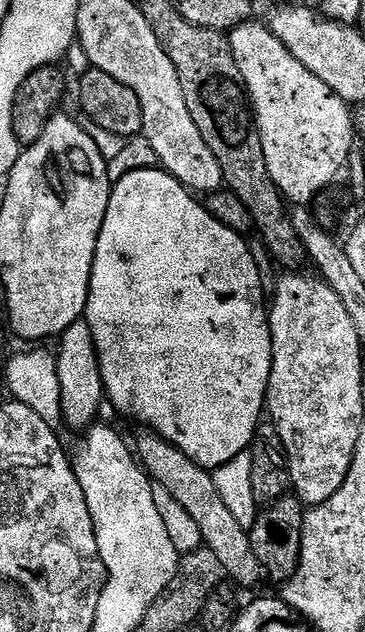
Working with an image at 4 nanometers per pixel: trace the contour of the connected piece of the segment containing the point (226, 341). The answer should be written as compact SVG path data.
M163 169L135 171L115 180L92 266L94 273L90 277L86 322L90 325L94 337L107 402L112 402L126 418L141 423L144 426L141 428L170 441L199 467L215 469L226 465L226 461L234 461L238 453L249 450L256 429L262 422L272 368L272 334L268 324L269 308L266 306L266 294L259 277L258 266L255 265L248 248L249 240L241 232L219 223L208 212L207 206L196 199L199 198Z

